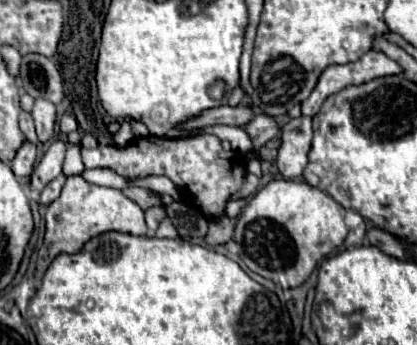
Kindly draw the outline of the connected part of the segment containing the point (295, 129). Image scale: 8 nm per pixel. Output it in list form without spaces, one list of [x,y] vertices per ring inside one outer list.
[[[299,116],[289,120],[281,128],[281,148],[277,154],[279,174],[287,180],[295,180],[307,166],[307,152],[311,148],[311,118]]]

